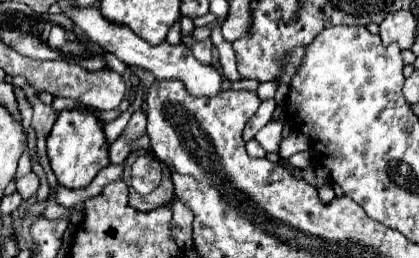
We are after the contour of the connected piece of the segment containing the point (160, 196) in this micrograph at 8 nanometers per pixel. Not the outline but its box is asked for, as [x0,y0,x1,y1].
[130,166,174,212]

